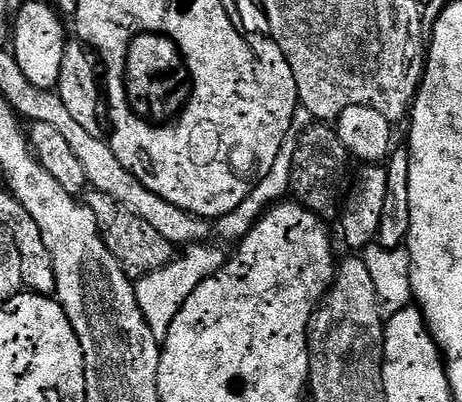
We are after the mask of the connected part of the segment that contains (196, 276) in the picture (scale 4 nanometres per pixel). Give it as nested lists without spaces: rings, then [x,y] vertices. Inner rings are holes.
[[[202,241],[184,248],[185,251],[176,256],[172,263],[167,264],[150,275],[140,276],[136,280],[137,300],[139,309],[143,309],[143,317],[151,329],[151,333],[158,341],[164,341],[169,335],[171,321],[175,321],[175,313],[183,309],[183,301],[195,293],[195,289],[207,277],[211,277],[227,261],[226,252],[221,252],[217,247],[208,247],[208,242]]]

